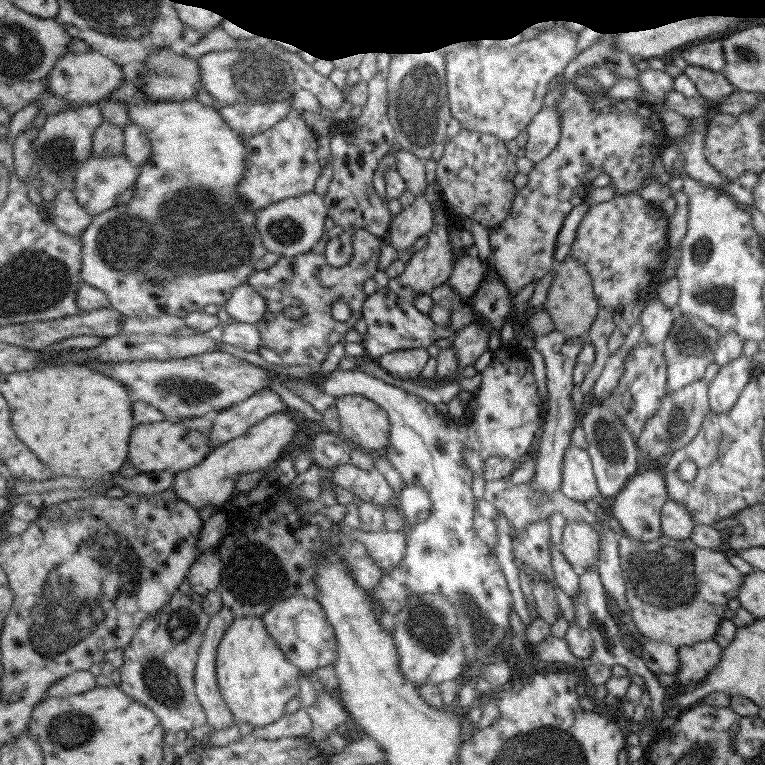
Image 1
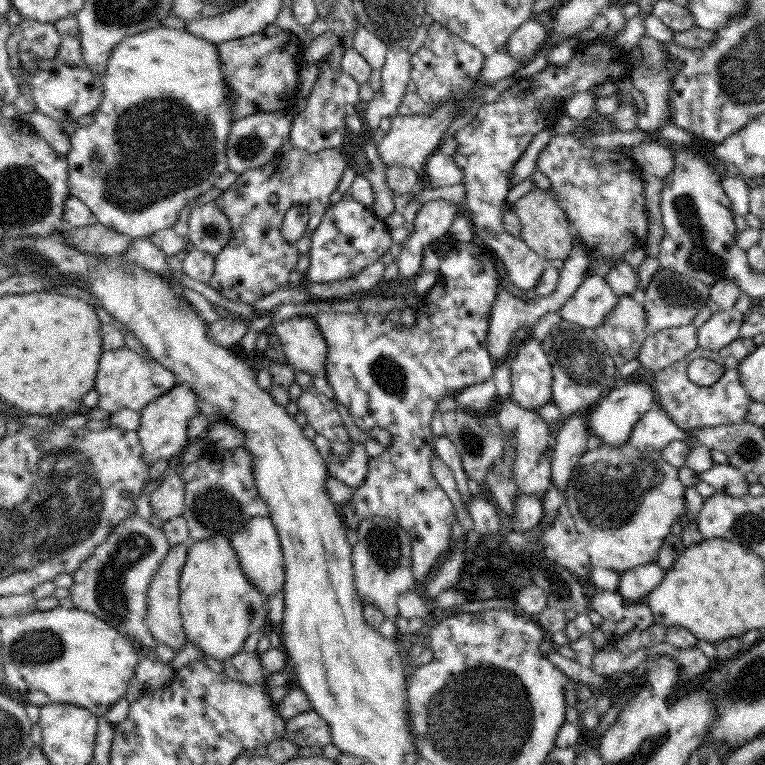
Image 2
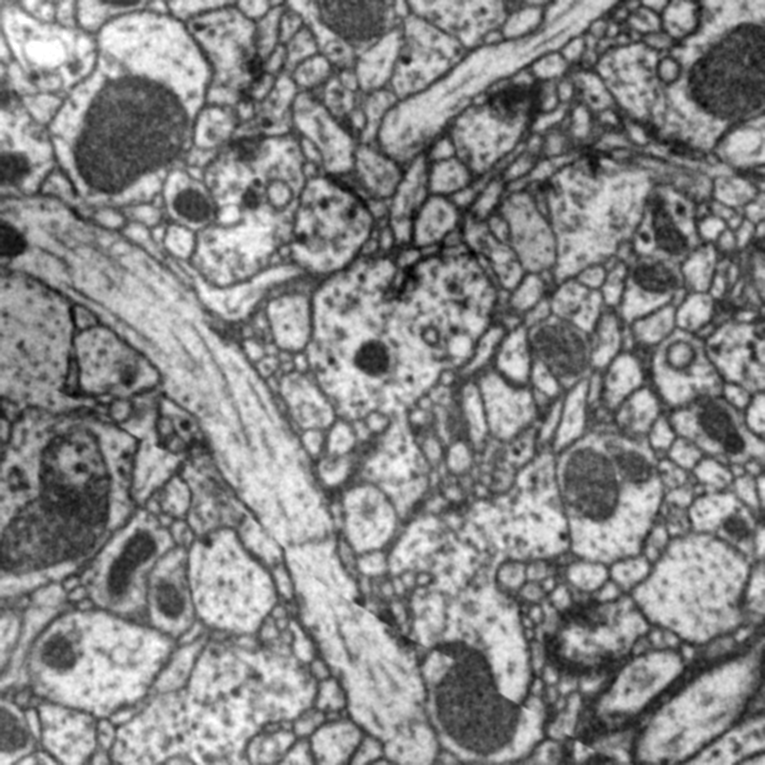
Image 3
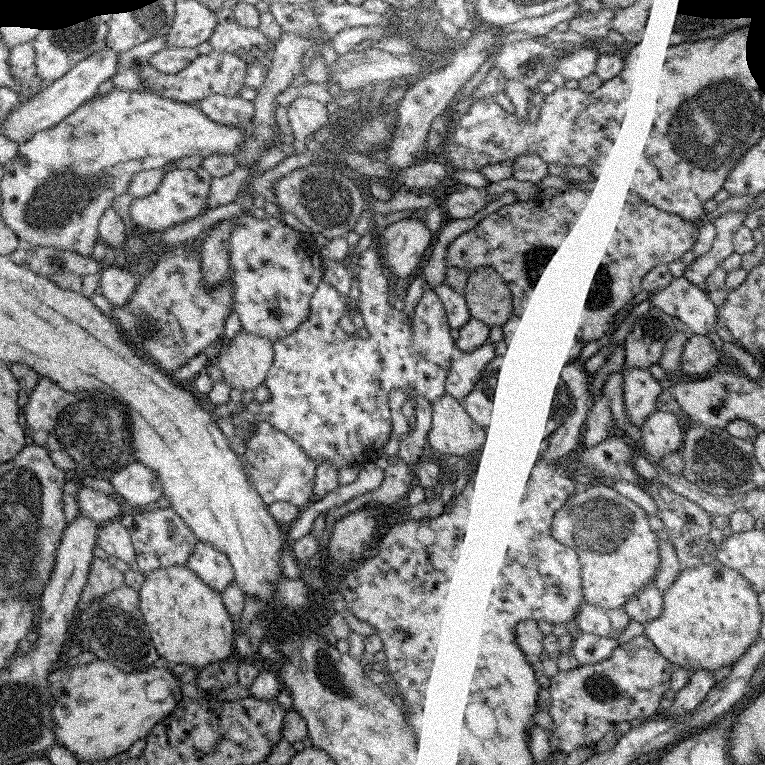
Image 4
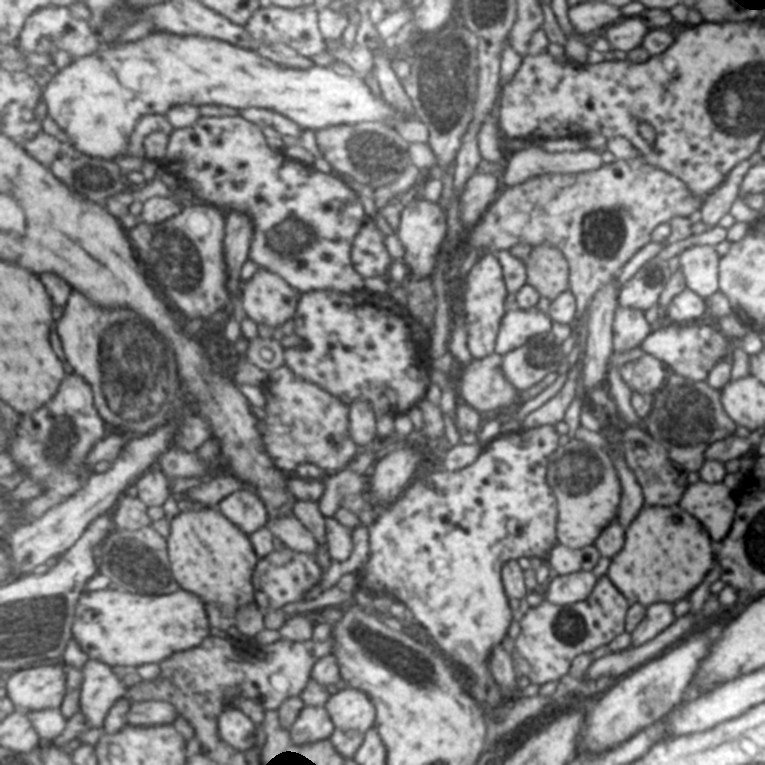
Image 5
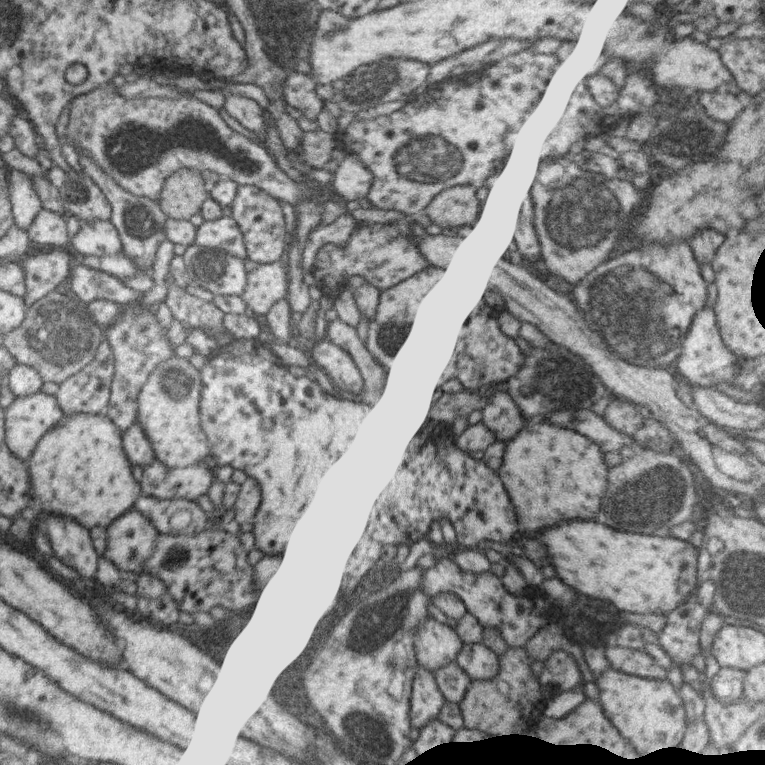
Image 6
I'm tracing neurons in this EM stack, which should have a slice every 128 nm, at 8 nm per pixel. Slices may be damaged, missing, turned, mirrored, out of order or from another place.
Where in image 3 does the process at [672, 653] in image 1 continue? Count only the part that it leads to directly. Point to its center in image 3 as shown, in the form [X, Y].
[587, 578]

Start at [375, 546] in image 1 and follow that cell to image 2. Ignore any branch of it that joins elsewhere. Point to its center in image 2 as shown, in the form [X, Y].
[355, 473]

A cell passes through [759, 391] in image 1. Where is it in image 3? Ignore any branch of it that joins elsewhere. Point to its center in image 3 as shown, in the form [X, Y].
[678, 387]

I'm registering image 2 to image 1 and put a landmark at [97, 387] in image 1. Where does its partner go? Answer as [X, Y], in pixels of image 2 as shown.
[82, 317]

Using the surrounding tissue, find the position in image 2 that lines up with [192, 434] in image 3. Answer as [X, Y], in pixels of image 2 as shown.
[210, 438]

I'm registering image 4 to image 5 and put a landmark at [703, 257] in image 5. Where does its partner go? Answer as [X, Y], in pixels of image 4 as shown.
[700, 300]

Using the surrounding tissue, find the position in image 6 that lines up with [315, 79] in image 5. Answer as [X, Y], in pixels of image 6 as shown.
[426, 15]

